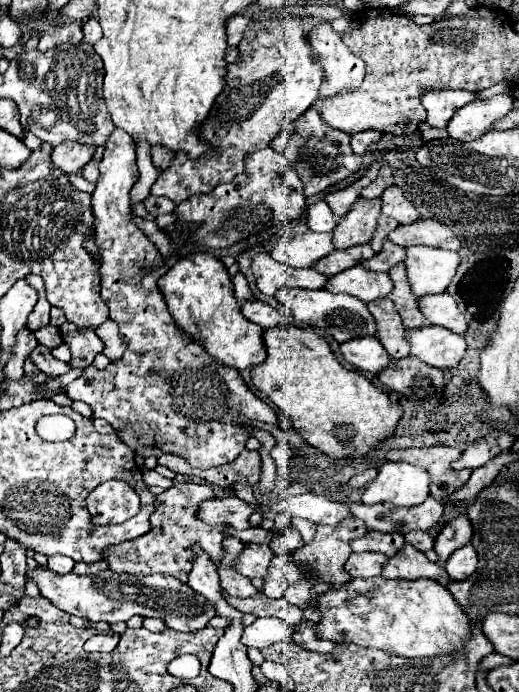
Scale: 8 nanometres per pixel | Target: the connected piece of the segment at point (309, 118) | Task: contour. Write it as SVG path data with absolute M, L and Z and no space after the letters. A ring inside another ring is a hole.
M312 106L306 110L304 116L300 116L296 122L290 122L280 132L280 150L276 150L288 158L288 162L296 168L302 184L304 184L304 196L310 198L314 194L324 192L326 188L338 184L340 180L352 176L360 170L362 158L356 156L350 148L350 134L328 128L324 122L320 122L318 110Z

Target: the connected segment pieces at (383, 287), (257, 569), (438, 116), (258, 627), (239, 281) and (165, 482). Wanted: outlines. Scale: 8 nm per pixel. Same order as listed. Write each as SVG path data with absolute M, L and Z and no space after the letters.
M354 266L332 276L324 290L328 292L344 292L356 296L364 302L372 302L376 298L384 298L392 292L392 278L388 272L370 272L364 266Z
M246 544L238 556L236 570L246 578L264 578L274 556L276 554L268 544Z
M436 90L436 92L426 92L422 96L422 106L428 112L426 124L428 126L436 126L436 128L446 128L446 124L454 116L454 112L458 108L466 106L468 102L476 100L476 98L478 98L478 94L476 92L468 92L468 90Z
M256 618L254 624L246 626L242 642L258 650L272 646L276 642L290 642L294 630L280 618Z
M240 272L240 274L236 274L236 276L232 278L232 282L234 282L234 294L236 294L238 302L244 302L244 300L252 298L252 292L250 292L248 282L246 282L246 278L244 278L244 274L242 274L242 272Z
M148 470L148 472L144 472L144 482L148 484L148 486L160 486L160 488L170 488L174 482L170 480L170 478L166 478L166 476L162 476L162 474L158 474L156 470Z

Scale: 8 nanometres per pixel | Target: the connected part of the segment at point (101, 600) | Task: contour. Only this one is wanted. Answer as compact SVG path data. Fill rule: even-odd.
M36 566L34 570L26 572L28 582L36 582L40 594L48 598L56 608L86 616L92 622L122 622L132 616L152 616L162 618L168 628L178 632L192 632L200 630L214 618L214 606L204 600L204 596L196 594L184 582L168 576L168 574L150 574L150 576L130 576L130 574L116 574L112 570L98 572L96 576L76 576L70 574L56 574L48 570L48 566Z

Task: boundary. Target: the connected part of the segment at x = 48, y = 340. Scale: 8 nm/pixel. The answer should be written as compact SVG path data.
M52 324L36 330L34 336L36 336L36 340L38 340L40 344L44 344L44 346L48 346L48 348L56 348L56 346L62 344L62 336L60 336L58 328L52 326Z

